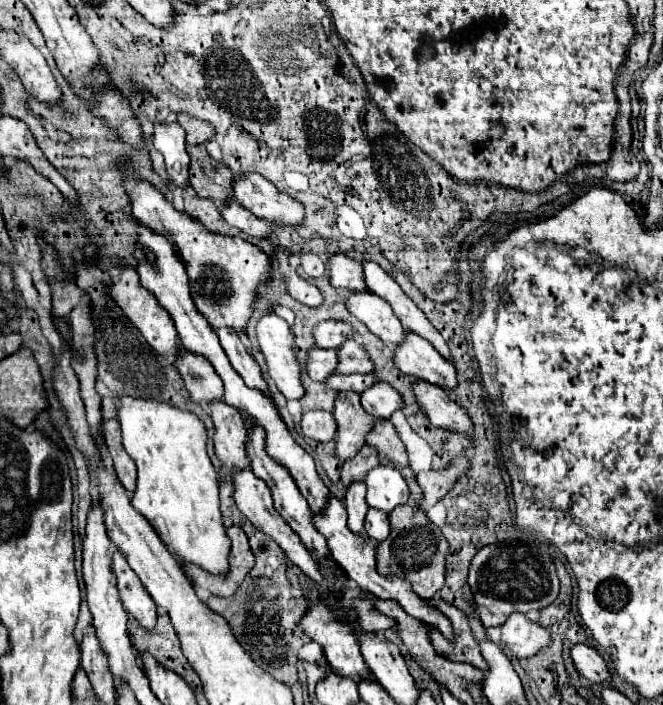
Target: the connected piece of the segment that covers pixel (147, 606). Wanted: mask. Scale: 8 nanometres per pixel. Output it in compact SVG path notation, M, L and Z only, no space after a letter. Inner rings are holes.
M119 551L113 555L113 573L125 611L133 615L143 629L153 629L157 623L157 605Z

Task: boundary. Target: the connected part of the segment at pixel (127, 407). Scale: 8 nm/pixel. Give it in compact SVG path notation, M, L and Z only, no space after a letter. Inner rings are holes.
M119 397L119 423L123 433L123 447L137 465L137 489L133 493L133 507L151 523L161 541L171 551L189 563L195 563L211 573L227 571L227 555L231 541L225 535L225 525L219 511L219 481L207 455L207 429L197 415L173 407L171 403L155 403L151 399Z

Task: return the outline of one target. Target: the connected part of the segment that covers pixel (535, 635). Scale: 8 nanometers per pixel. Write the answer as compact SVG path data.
M511 613L501 629L501 645L509 649L509 659L529 659L551 643L549 631L525 619L523 613Z

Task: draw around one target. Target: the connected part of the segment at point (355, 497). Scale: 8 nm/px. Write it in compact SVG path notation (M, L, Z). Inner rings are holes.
M353 483L347 493L345 493L345 507L347 507L347 513L349 513L349 519L347 519L347 525L349 529L359 535L361 539L369 539L365 527L363 527L363 521L365 521L365 513L369 509L369 505L365 503L365 487L363 483Z

